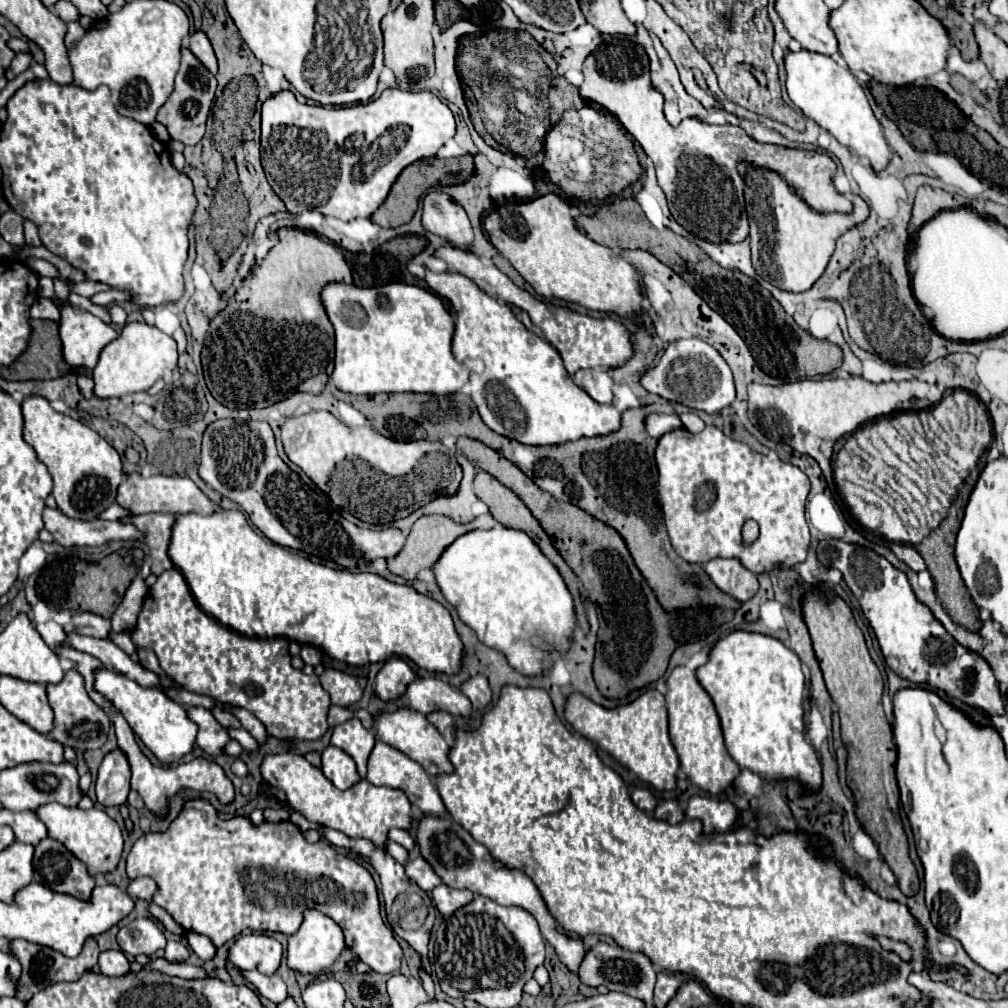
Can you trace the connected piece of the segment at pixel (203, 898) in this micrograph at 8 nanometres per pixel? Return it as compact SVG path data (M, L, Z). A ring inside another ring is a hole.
M208 798L186 800L180 814L170 822L166 830L146 832L134 842L126 860L126 872L128 872L128 880L136 880L140 876L150 876L152 880L156 880L158 892L154 896L154 902L162 906L168 914L172 914L172 918L184 930L208 936L214 946L222 946L224 942L236 938L246 928L282 932L290 936L298 932L304 910L318 908L322 914L330 916L344 930L346 946L350 948L350 952L360 962L368 964L374 972L390 974L400 968L404 958L400 944L396 942L394 934L390 932L390 928L384 924L380 916L378 892L370 872L356 860L338 854L326 840L318 840L316 844L306 842L300 828L290 820L278 822L278 824L262 822L258 826L254 826L246 816L234 816L230 820L222 820L218 818L218 812ZM252 868L260 870L258 882L252 882Z

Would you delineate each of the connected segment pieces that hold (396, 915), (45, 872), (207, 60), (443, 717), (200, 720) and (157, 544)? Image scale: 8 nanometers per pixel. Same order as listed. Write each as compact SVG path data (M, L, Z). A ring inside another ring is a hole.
M320 826L318 828L320 836L326 838L330 844L334 846L340 846L340 848L346 848L346 850L356 850L364 856L370 858L374 870L378 872L380 876L380 884L382 884L382 896L384 896L384 902L386 902L386 916L388 916L388 924L392 926L394 934L400 936L402 940L406 940L422 958L426 956L428 952L428 940L430 940L430 930L432 930L432 924L434 924L434 906L430 902L430 896L426 892L422 892L422 888L418 888L414 884L414 880L410 880L406 874L404 874L404 866L398 864L388 852L376 848L370 840L352 840L348 836L344 836L342 832L338 830L332 830L332 828L324 828Z
M44 838L34 846L34 880L54 892L82 900L88 900L94 888L94 876L88 874L86 866L52 838Z
M194 32L190 38L188 38L188 48L192 50L192 54L212 72L212 74L216 74L216 56L214 56L214 50L212 50L212 44L210 44L210 40L206 38L206 34L204 32Z
M432 712L426 716L430 720L430 724L434 724L440 732L446 732L446 728L450 728L454 724L454 718L448 712Z
M188 708L186 710L190 720L198 724L198 738L196 744L210 756L220 756L224 754L226 744L232 740L228 730L218 724L218 720L212 716L210 710L206 708Z
M140 514L126 518L122 522L132 522L136 524L144 534L144 542L150 548L150 558L152 558L152 572L160 576L164 570L174 567L170 556L168 556L168 546L170 546L170 532L174 526L174 516L172 514Z

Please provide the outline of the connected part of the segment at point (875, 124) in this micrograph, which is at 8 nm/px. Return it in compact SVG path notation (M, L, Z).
M798 50L784 54L786 68L786 90L790 100L804 112L804 116L812 118L818 126L828 130L840 144L848 146L860 158L866 158L870 166L880 172L888 166L890 148L884 140L882 126L872 114L872 108L866 100L862 86L856 82L848 68L838 66L830 56Z

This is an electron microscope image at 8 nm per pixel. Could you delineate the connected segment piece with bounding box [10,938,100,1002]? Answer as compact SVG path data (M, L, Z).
M88 938L86 940L80 956L76 956L76 958L66 958L66 956L62 956L56 950L50 950L46 946L32 944L28 940L12 940L10 946L12 946L14 956L22 964L22 976L20 976L20 982L18 982L18 994L16 994L16 998L20 998L24 1002L30 1000L30 996L34 996L36 992L40 992L46 986L52 986L52 984L62 982L62 980L66 980L66 982L78 980L86 970L90 970L98 962L98 954L100 954L98 952L98 944L96 944L94 938Z

